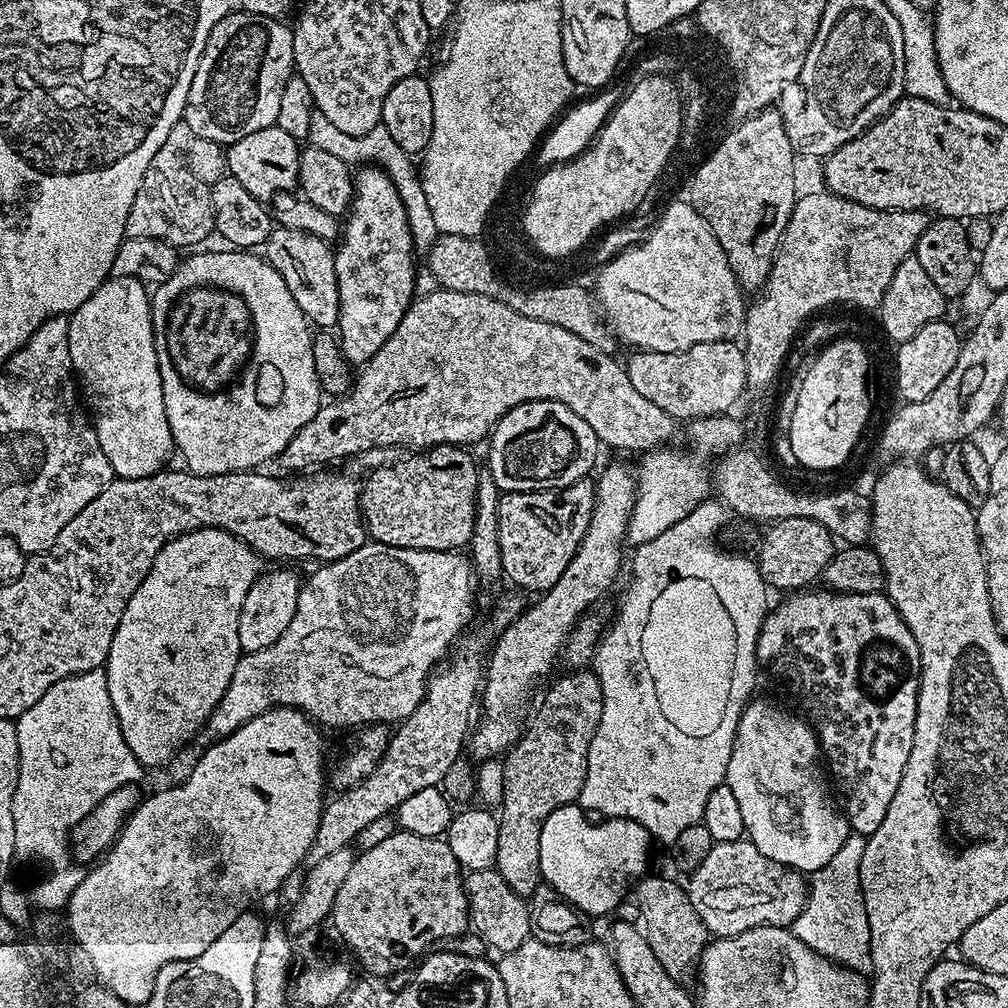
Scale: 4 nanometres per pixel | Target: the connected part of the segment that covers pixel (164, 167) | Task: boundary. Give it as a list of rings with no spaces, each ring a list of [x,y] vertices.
[[[180,119],[166,134],[166,142],[158,146],[158,154],[150,158],[150,166],[140,183],[140,190],[134,194],[130,214],[126,218],[124,234],[127,238],[154,238],[164,240],[177,250],[183,250],[187,244],[200,246],[208,235],[213,235],[214,206],[212,189],[190,170],[188,165],[188,147],[192,141],[190,126]]]

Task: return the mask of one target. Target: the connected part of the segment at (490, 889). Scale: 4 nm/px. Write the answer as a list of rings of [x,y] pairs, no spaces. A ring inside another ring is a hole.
[[[495,867],[477,872],[468,872],[464,890],[468,894],[468,919],[476,935],[483,938],[489,949],[497,948],[500,954],[511,954],[530,939],[531,914],[529,901],[523,896],[514,894],[506,884],[506,878],[496,872]]]

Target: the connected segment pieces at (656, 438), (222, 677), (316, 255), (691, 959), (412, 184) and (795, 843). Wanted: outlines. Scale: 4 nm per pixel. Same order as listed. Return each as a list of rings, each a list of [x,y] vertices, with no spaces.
[[[447,290],[435,291],[429,296],[422,297],[423,295],[421,295],[419,298],[413,299],[412,305],[408,307],[408,313],[404,315],[398,326],[398,330],[394,330],[394,334],[384,343],[382,350],[378,350],[378,354],[370,357],[368,363],[359,369],[352,387],[348,389],[348,395],[333,399],[331,402],[321,403],[314,418],[310,418],[310,422],[306,422],[306,426],[302,426],[302,430],[298,430],[298,434],[294,434],[294,438],[290,438],[290,442],[286,444],[286,450],[282,450],[278,457],[278,464],[281,464],[288,471],[285,473],[304,474],[309,470],[319,469],[321,466],[332,466],[330,464],[334,463],[335,460],[344,460],[347,456],[360,458],[372,448],[427,450],[435,448],[437,444],[473,446],[472,444],[478,443],[480,439],[483,441],[510,409],[531,400],[557,400],[570,406],[570,410],[574,410],[574,414],[578,414],[578,418],[582,418],[582,422],[586,422],[592,427],[594,434],[605,449],[625,448],[628,452],[643,454],[653,448],[667,445],[671,441],[668,439],[675,434],[676,428],[678,428],[677,421],[673,420],[670,414],[666,414],[666,410],[654,406],[654,402],[642,398],[642,394],[638,394],[638,390],[634,390],[634,385],[628,377],[627,367],[621,361],[619,364],[615,360],[617,358],[615,355],[590,346],[590,342],[578,338],[578,334],[570,334],[570,330],[562,330],[562,326],[550,326],[550,322],[542,322],[538,318],[526,318],[526,314],[518,314],[518,310],[514,310],[509,304],[504,304],[492,296]]]
[[[199,528],[193,532],[184,532],[167,540],[158,550],[146,578],[142,578],[142,586],[134,590],[130,602],[126,602],[126,610],[122,614],[122,622],[118,622],[118,630],[114,634],[114,642],[110,642],[110,654],[106,671],[110,686],[110,702],[114,706],[114,714],[118,718],[118,726],[122,730],[122,738],[126,738],[126,746],[130,746],[130,754],[138,758],[145,769],[160,768],[172,760],[172,755],[191,738],[203,729],[208,719],[218,706],[222,694],[226,694],[226,686],[230,686],[230,678],[234,678],[234,666],[238,666],[241,658],[240,643],[238,642],[238,614],[242,614],[242,602],[246,602],[246,594],[250,594],[250,586],[260,577],[262,557],[246,542],[242,542],[234,534],[221,528]]]
[[[276,226],[268,235],[262,252],[268,263],[274,266],[274,270],[282,274],[290,294],[294,294],[294,302],[298,302],[302,310],[304,319],[320,330],[335,329],[340,322],[340,303],[336,253],[330,247],[329,241],[314,238],[314,234],[306,234],[302,230]]]
[[[645,875],[634,886],[634,896],[642,916],[643,933],[656,958],[672,980],[689,987],[698,972],[698,963],[705,946],[710,942],[707,926],[689,902],[687,891],[678,883],[662,876]]]
[[[319,112],[313,113],[311,118],[308,140],[311,147],[329,151],[330,154],[337,155],[339,159],[349,164],[349,166],[375,166],[380,167],[394,182],[395,189],[398,190],[402,198],[402,204],[406,208],[407,222],[411,228],[411,238],[413,249],[422,256],[427,256],[437,242],[440,233],[434,221],[434,214],[430,211],[430,202],[427,201],[426,192],[422,188],[419,178],[419,167],[412,162],[413,157],[398,146],[390,132],[383,125],[376,127],[364,136],[352,136],[346,134],[334,123],[330,122],[325,115]]]
[[[749,699],[742,710],[724,778],[742,810],[747,839],[758,846],[758,850],[762,850],[766,858],[774,858],[774,862],[782,862],[782,866],[794,868],[801,874],[811,874],[826,866],[826,862],[830,862],[830,858],[834,858],[834,854],[842,850],[842,842],[846,842],[850,835],[848,817],[844,815],[826,779],[820,742],[816,739],[816,731],[811,724],[807,719],[796,719],[794,713],[787,712],[768,700],[756,699]]]

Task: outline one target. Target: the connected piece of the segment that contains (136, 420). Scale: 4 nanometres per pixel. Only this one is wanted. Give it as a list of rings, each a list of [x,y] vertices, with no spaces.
[[[111,277],[75,309],[69,317],[68,345],[72,371],[82,389],[90,411],[93,428],[98,434],[98,446],[119,478],[152,476],[163,469],[168,455],[173,455],[172,431],[162,402],[162,374],[158,370],[158,354],[154,346],[151,299],[147,287],[134,278]]]

